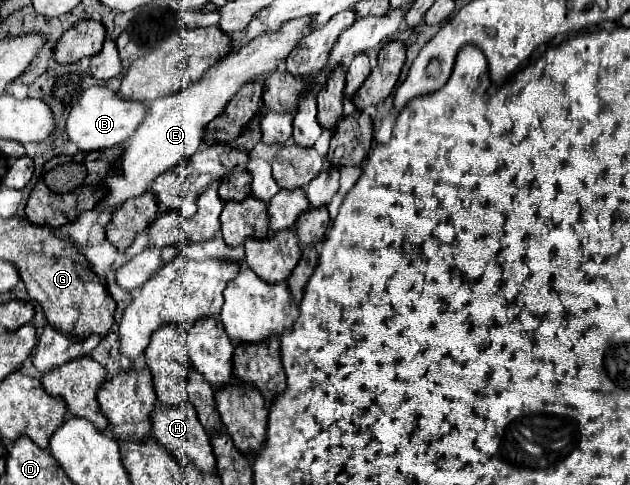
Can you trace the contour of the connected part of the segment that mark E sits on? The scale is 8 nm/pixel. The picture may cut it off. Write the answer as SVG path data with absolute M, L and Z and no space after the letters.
M302 16L298 20L284 22L276 32L264 32L252 38L248 44L218 60L214 66L206 70L206 74L180 92L172 96L162 96L150 102L148 116L140 124L140 128L124 142L126 152L120 158L120 172L110 172L104 178L104 186L108 188L108 196L100 202L100 208L116 210L128 198L136 198L146 192L146 186L162 172L174 168L184 158L198 152L202 146L202 132L210 120L220 116L226 110L230 98L248 82L256 82L266 74L274 72L280 62L288 58L288 54L296 48L296 44L310 32L312 16Z

